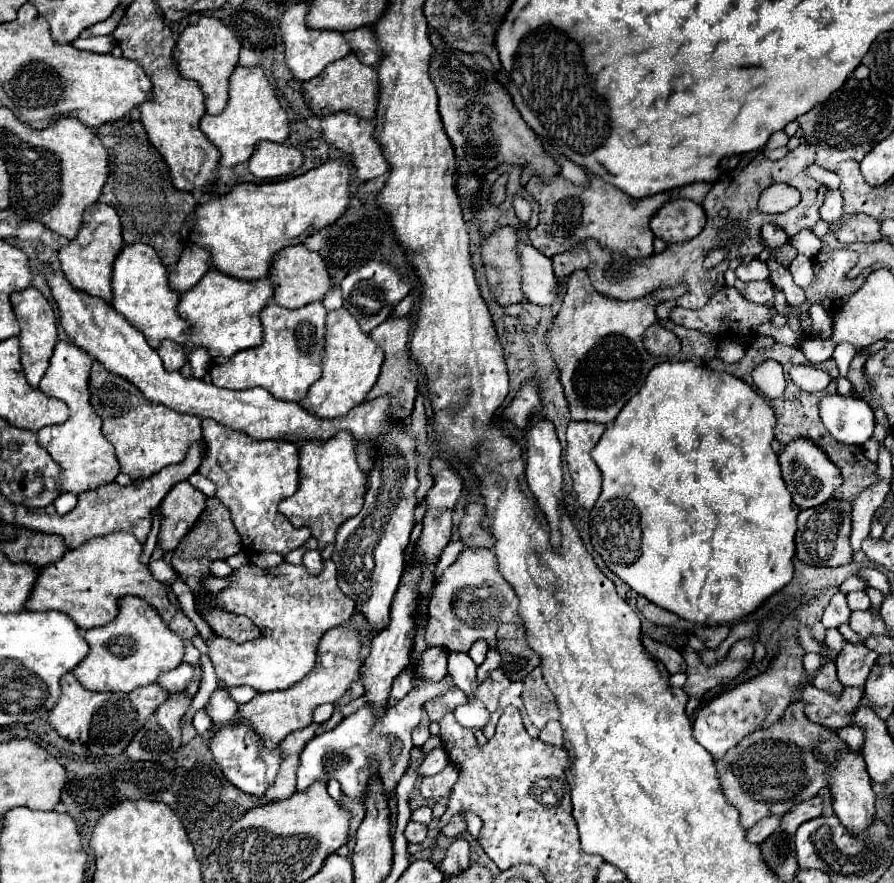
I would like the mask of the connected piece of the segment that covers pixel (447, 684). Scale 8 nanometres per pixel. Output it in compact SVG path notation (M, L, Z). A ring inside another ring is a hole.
M450 674L444 676L444 680L440 682L430 682L430 680L422 680L422 684L414 690L410 690L402 700L398 700L396 704L386 704L382 714L378 716L378 708L372 706L364 706L358 712L350 714L348 718L344 718L334 730L324 732L316 738L312 738L302 754L300 754L300 766L298 766L298 790L306 790L308 786L314 784L314 780L338 780L342 786L342 792L358 802L366 802L366 794L368 794L368 784L370 778L376 776L384 786L384 796L388 798L388 802L394 798L394 788L400 782L400 778L404 776L408 762L410 762L410 748L412 738L410 732L420 724L422 712L424 712L424 704L428 700L434 700L438 696L444 696L446 690L454 688L454 680L450 678ZM388 736L396 736L400 738L400 742L404 742L404 750L400 754L400 758L396 760L394 768L390 766L390 760L386 758L386 748L388 748ZM370 764L378 764L378 768L370 768Z

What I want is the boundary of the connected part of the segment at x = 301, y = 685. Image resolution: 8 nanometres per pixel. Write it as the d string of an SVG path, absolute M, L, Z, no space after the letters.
M340 626L328 630L320 638L316 666L304 680L282 692L258 694L254 700L242 704L238 718L248 720L250 726L268 742L268 746L274 748L276 744L280 744L280 740L284 740L284 736L312 724L312 712L318 706L326 702L334 704L350 690L350 684L360 676L358 674L362 668L360 650L362 650L362 642L360 642L360 632L356 628Z

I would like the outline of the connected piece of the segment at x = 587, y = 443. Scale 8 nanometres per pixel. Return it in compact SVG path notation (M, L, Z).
M570 422L568 432L566 432L568 470L572 476L572 484L574 484L578 502L586 510L592 510L592 506L596 504L596 500L600 496L602 474L600 474L598 466L594 464L590 450L600 440L604 430L606 430L606 426L596 424L596 422Z

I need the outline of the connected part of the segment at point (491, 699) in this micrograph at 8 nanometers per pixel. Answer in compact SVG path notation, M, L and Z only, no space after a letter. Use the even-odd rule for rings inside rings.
M498 668L498 670L494 670L494 672L478 686L478 690L474 692L474 696L476 696L478 700L482 700L484 706L486 706L490 712L496 712L496 708L498 708L498 698L500 698L500 694L502 694L508 686L510 686L508 676Z

